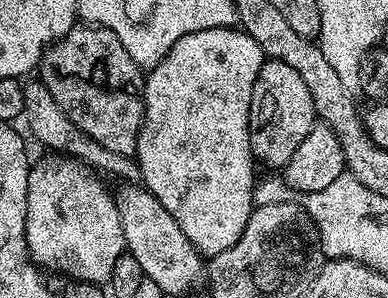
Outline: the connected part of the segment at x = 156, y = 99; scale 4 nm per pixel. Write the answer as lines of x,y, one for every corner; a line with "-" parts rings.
235,25
219,26
218,28
190,32
186,36
182,36
168,49
168,55
158,65
147,71
144,79
144,123
136,141
134,161
142,178
144,174
143,185
163,204
166,212
170,212
174,216
178,228
182,228
182,232
186,232
190,244
204,256
226,252
226,248
238,244
254,209
258,185
258,177
256,178
258,163
252,146
252,93
256,78
260,75
265,61
266,50
257,35
249,34
247,30
237,28

